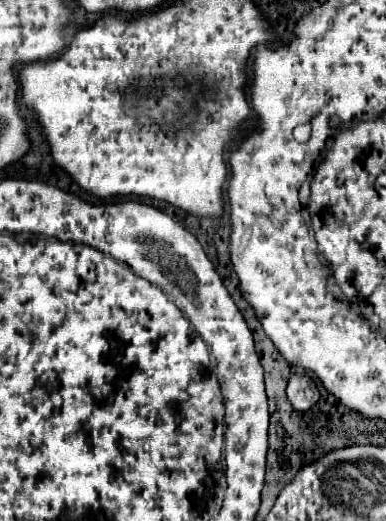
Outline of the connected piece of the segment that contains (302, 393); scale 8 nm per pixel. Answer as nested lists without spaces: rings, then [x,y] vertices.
[[[291,376],[287,398],[295,410],[309,410],[319,400],[319,390],[309,376]]]

